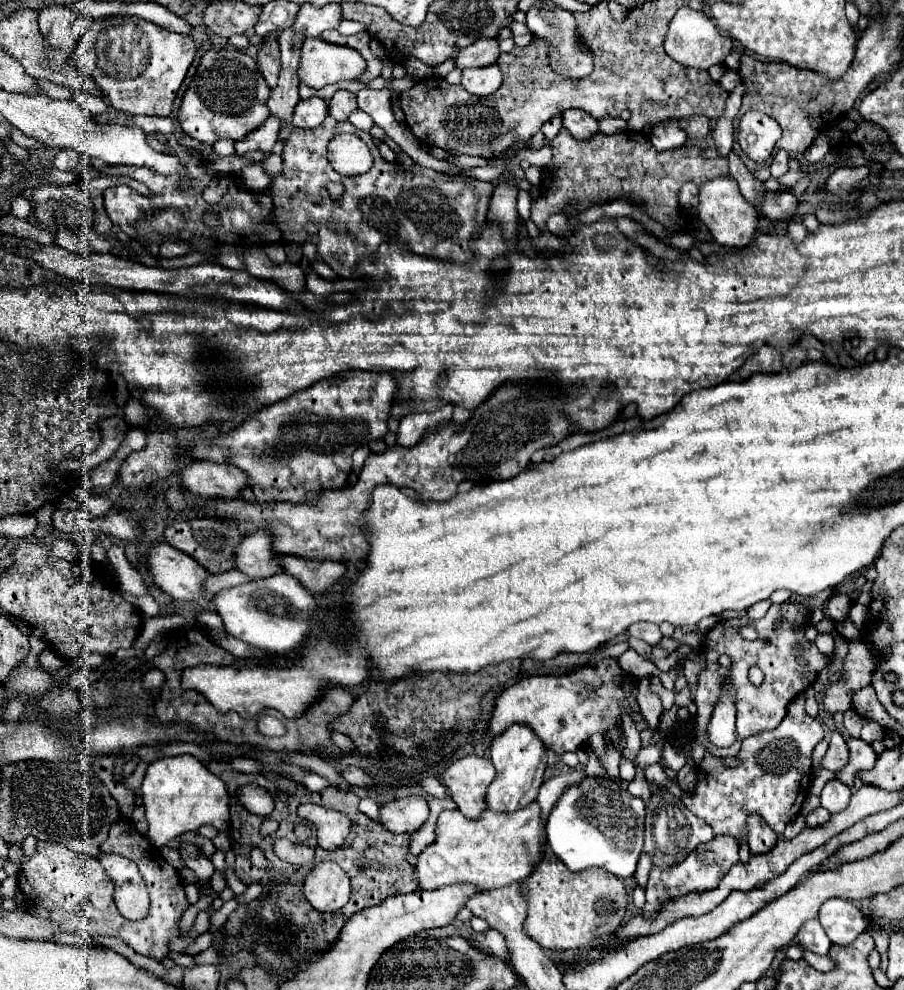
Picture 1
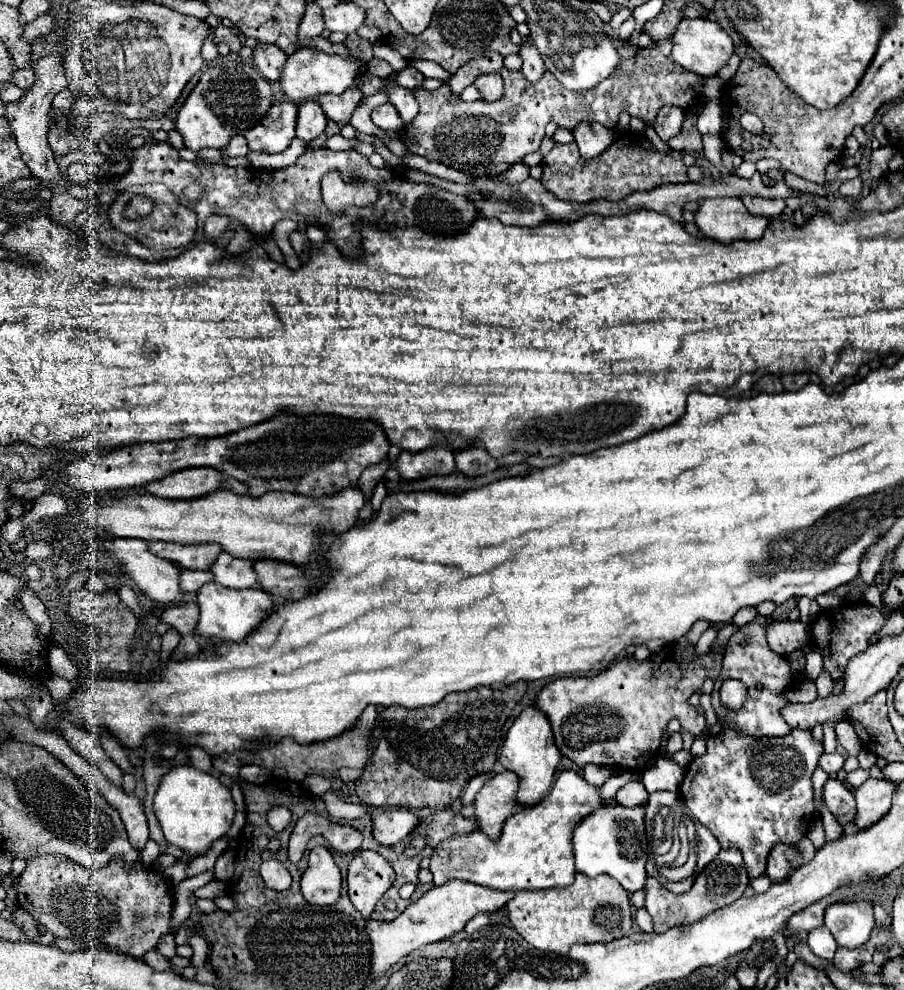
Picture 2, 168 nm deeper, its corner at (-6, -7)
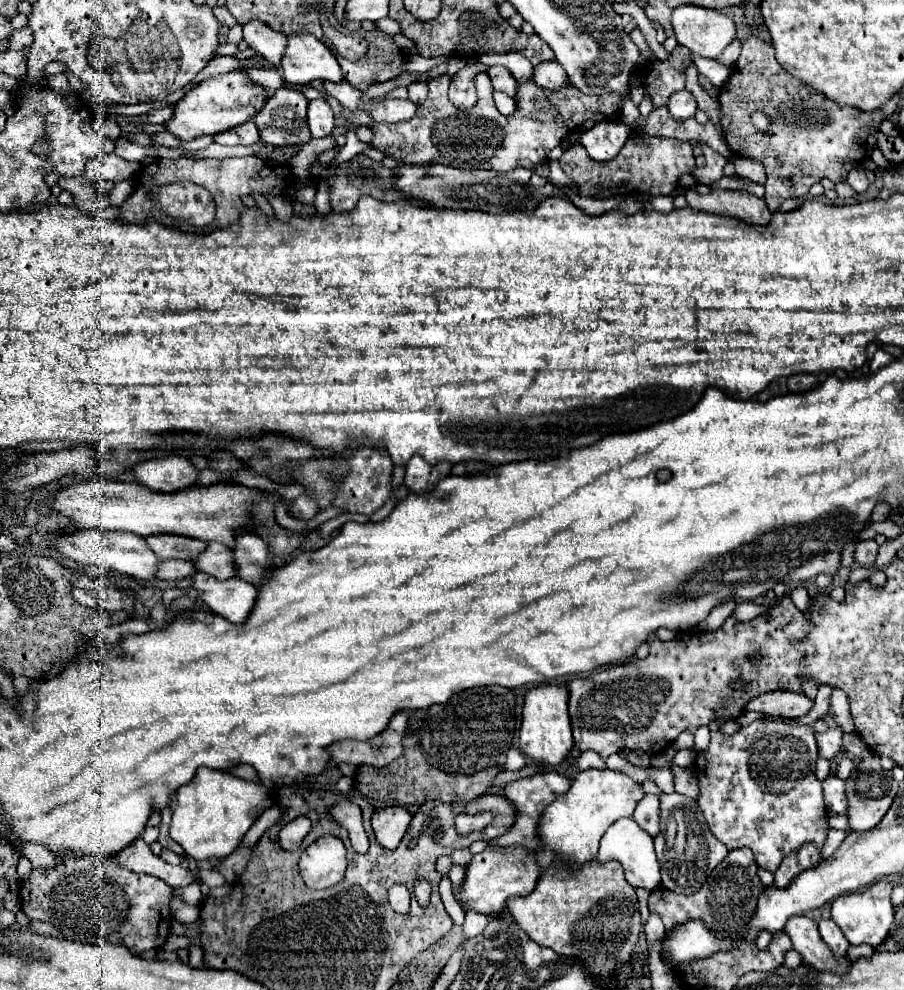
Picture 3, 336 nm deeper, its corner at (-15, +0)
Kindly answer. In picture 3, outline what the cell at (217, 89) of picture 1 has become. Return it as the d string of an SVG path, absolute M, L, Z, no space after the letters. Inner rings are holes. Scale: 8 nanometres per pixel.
M236 69L224 75L210 77L198 83L194 89L190 89L176 103L174 117L166 123L166 127L180 141L192 141L202 135L216 135L250 121L264 107L266 99L268 99L268 91L262 85L250 81L244 69Z

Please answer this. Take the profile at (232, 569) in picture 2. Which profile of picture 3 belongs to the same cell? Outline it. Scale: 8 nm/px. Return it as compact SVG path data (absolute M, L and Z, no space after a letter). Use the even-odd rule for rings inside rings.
M208 543L208 549L194 561L198 571L214 575L216 579L236 577L238 569L234 565L234 551L222 543Z

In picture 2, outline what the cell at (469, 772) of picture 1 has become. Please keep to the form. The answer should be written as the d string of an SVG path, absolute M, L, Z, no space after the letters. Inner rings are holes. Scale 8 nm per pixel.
M513 772L497 774L479 790L475 798L475 816L481 822L481 830L491 840L497 840L505 820L523 808L517 800L517 790L519 776Z

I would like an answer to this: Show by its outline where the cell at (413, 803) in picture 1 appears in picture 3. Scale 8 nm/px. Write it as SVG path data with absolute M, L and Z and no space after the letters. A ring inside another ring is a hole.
M404 807L378 809L372 815L372 829L374 829L376 841L386 849L396 849L410 821L412 821L412 813Z

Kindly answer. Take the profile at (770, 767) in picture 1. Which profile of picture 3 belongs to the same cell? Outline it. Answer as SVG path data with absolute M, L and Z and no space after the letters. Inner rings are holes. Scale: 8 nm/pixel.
M758 719L750 725L740 727L734 735L712 731L710 745L706 751L698 753L694 771L700 785L698 805L714 837L728 849L750 847L758 867L772 873L778 869L784 855L798 849L800 845L812 841L822 847L828 831L828 821L822 783L816 777L816 759L816 731L810 725L798 725L790 729L790 725L782 721Z

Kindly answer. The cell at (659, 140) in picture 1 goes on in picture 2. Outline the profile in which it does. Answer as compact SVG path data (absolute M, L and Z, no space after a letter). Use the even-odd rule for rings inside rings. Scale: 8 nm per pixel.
M665 106L665 108L659 110L657 120L653 122L653 128L661 136L661 140L667 142L669 138L673 138L673 136L677 136L681 132L683 118L685 118L685 112L681 108Z

